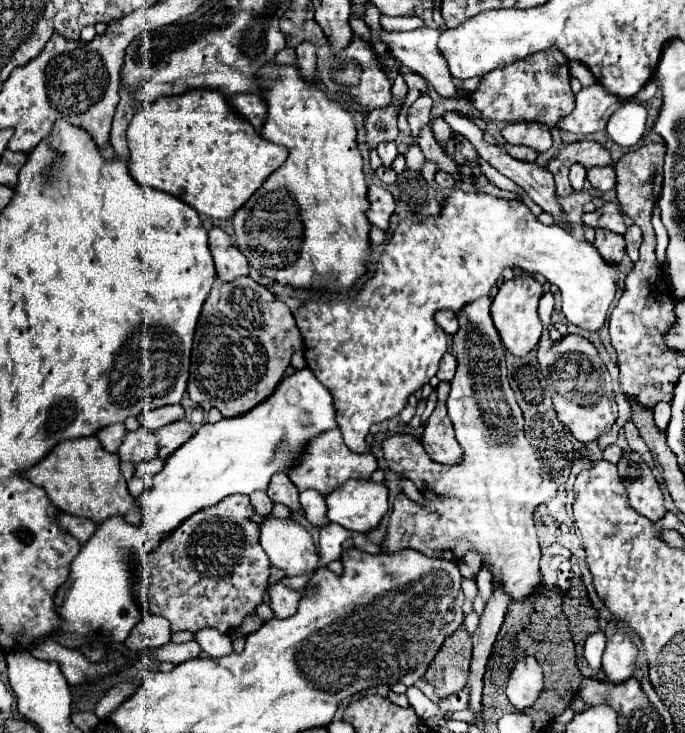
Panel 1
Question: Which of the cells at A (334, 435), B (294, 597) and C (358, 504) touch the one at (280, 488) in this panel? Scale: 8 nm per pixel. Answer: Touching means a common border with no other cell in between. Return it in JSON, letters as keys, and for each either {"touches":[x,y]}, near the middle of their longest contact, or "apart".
{"A":{"touches":[292,483]},"B":"apart","C":"apart"}

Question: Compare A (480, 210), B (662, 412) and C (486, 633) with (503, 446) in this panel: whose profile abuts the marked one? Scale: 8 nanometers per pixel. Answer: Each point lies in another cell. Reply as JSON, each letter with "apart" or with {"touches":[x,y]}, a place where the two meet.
{"A":{"touches":[471,300]},"B":"apart","C":{"touches":[503,591]}}

